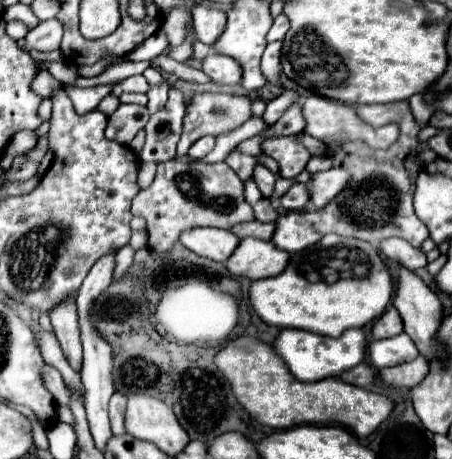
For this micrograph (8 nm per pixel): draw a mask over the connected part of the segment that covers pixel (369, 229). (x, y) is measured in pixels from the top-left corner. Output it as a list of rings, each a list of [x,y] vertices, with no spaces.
[[[408,100],[390,102],[390,104],[370,104],[370,106],[354,106],[356,114],[364,122],[390,122],[386,118],[400,118],[402,132],[394,146],[388,150],[372,150],[362,142],[342,142],[342,144],[330,144],[330,152],[336,152],[336,148],[342,154],[340,166],[350,172],[350,180],[344,186],[344,190],[330,200],[322,210],[316,212],[298,212],[292,210],[276,220],[276,232],[272,242],[294,254],[300,252],[318,240],[322,236],[334,232],[340,236],[350,236],[356,240],[366,240],[374,246],[378,246],[386,238],[404,238],[412,246],[420,248],[420,244],[428,238],[426,224],[414,214],[412,198],[414,198],[414,184],[416,176],[422,170],[422,164],[416,158],[416,146],[418,146],[418,132],[422,126],[412,116]]]

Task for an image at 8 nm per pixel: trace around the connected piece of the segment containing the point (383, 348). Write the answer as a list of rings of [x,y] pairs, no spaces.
[[[400,334],[394,338],[370,342],[368,354],[370,354],[372,366],[382,370],[388,366],[396,366],[396,364],[404,364],[404,362],[414,360],[418,356],[418,350],[408,334]]]

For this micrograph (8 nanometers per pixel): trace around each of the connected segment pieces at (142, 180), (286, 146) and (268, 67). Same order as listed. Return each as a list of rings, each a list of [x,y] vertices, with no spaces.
[[[148,162],[148,164],[142,164],[140,166],[140,178],[138,178],[138,186],[144,190],[152,184],[154,180],[154,174],[156,174],[156,164],[154,162]]]
[[[296,136],[270,138],[262,144],[262,152],[278,160],[282,178],[296,178],[310,160],[310,152],[296,140]]]
[[[282,42],[268,44],[266,52],[262,56],[262,64],[260,64],[264,78],[272,86],[282,86],[280,84],[280,72],[282,72],[282,68],[280,68],[280,46],[282,46]]]

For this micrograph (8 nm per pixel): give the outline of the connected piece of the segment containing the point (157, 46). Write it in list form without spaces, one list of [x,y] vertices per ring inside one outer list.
[[[158,30],[158,34],[154,34],[154,38],[148,38],[146,42],[142,42],[142,46],[138,46],[134,52],[126,54],[124,60],[130,60],[130,62],[152,60],[158,54],[162,54],[164,50],[166,50],[166,34],[162,30]]]

